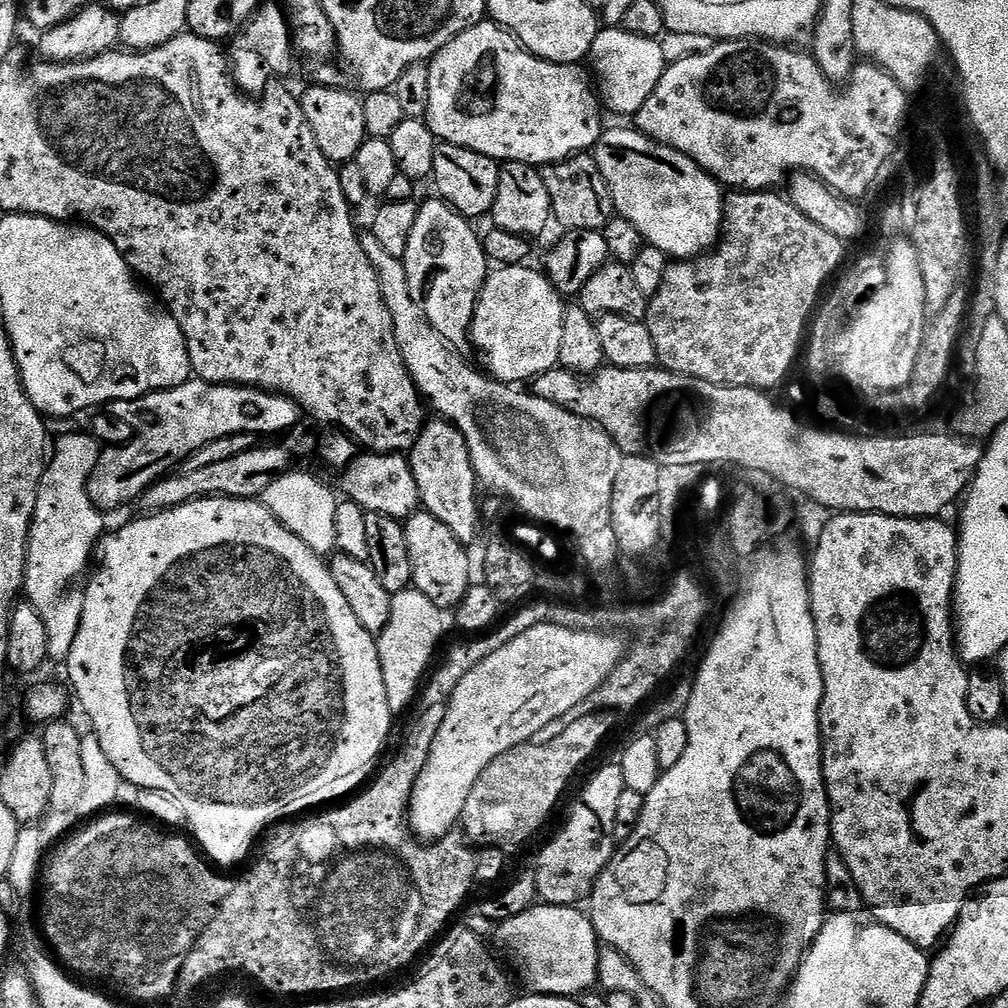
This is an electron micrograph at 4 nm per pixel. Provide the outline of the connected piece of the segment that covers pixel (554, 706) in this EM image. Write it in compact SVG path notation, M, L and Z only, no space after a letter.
M540 624L526 630L520 637L486 657L480 665L474 666L449 697L445 721L414 786L412 802L408 807L408 822L417 837L424 842L435 842L453 831L461 823L466 798L470 798L470 790L474 790L474 782L478 782L486 766L514 746L529 743L547 723L561 718L562 714L589 698L606 682L607 676L624 659L625 653L626 644L611 631L584 631L568 629L564 625Z

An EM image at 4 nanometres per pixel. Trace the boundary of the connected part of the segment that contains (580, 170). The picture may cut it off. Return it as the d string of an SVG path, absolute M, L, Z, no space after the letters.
M581 154L572 156L557 164L545 164L542 175L546 182L546 190L550 194L552 215L555 223L561 224L561 229L571 230L603 230L614 216L612 195L598 170L595 155Z

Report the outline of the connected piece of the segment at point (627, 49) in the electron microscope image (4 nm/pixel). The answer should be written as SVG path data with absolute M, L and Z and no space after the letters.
M602 28L595 36L594 46L589 56L591 71L596 79L596 86L605 104L618 114L634 116L657 88L661 75L668 63L663 54L661 43L655 39L642 38L630 34L623 28Z

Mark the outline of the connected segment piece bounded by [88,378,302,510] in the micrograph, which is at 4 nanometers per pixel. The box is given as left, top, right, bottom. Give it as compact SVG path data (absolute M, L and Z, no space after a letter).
M193 378L182 386L149 392L138 399L116 400L108 410L115 417L132 424L136 433L129 444L108 446L101 451L95 470L88 480L88 493L93 504L101 510L120 508L131 500L139 501L144 491L164 479L177 466L183 465L188 456L220 438L240 434L278 434L292 429L302 417L302 409L295 400L280 393L267 392L264 389L248 388L244 385L212 384Z

